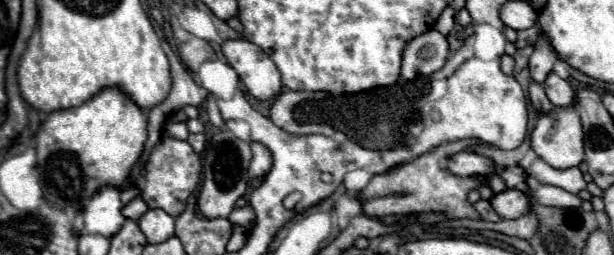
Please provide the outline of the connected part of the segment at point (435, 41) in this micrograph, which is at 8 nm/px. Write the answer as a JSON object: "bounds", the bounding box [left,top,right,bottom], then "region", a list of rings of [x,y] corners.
{"bounds":[402,29,448,79],"region":[[[428,29],[426,33],[414,37],[406,43],[402,51],[402,77],[414,79],[416,75],[430,75],[440,71],[448,59],[448,41],[436,31]]]}

